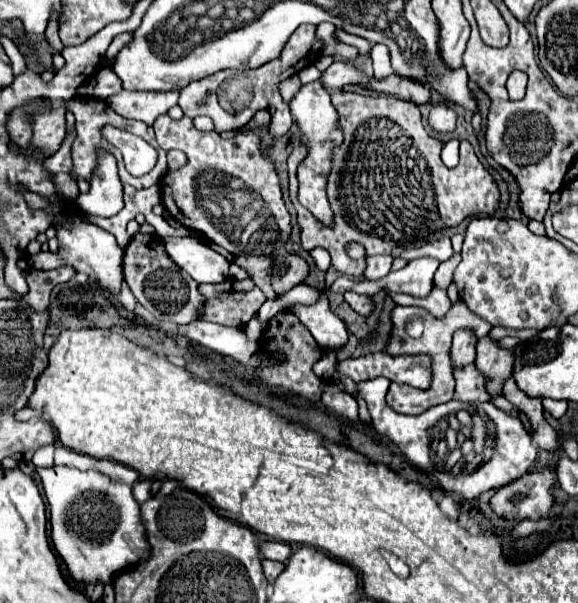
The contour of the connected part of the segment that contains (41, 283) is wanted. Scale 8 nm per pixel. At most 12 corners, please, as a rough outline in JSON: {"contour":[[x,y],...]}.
{"contour":[[73,268],[25,270],[25,304],[45,312],[55,284],[73,278]]}

